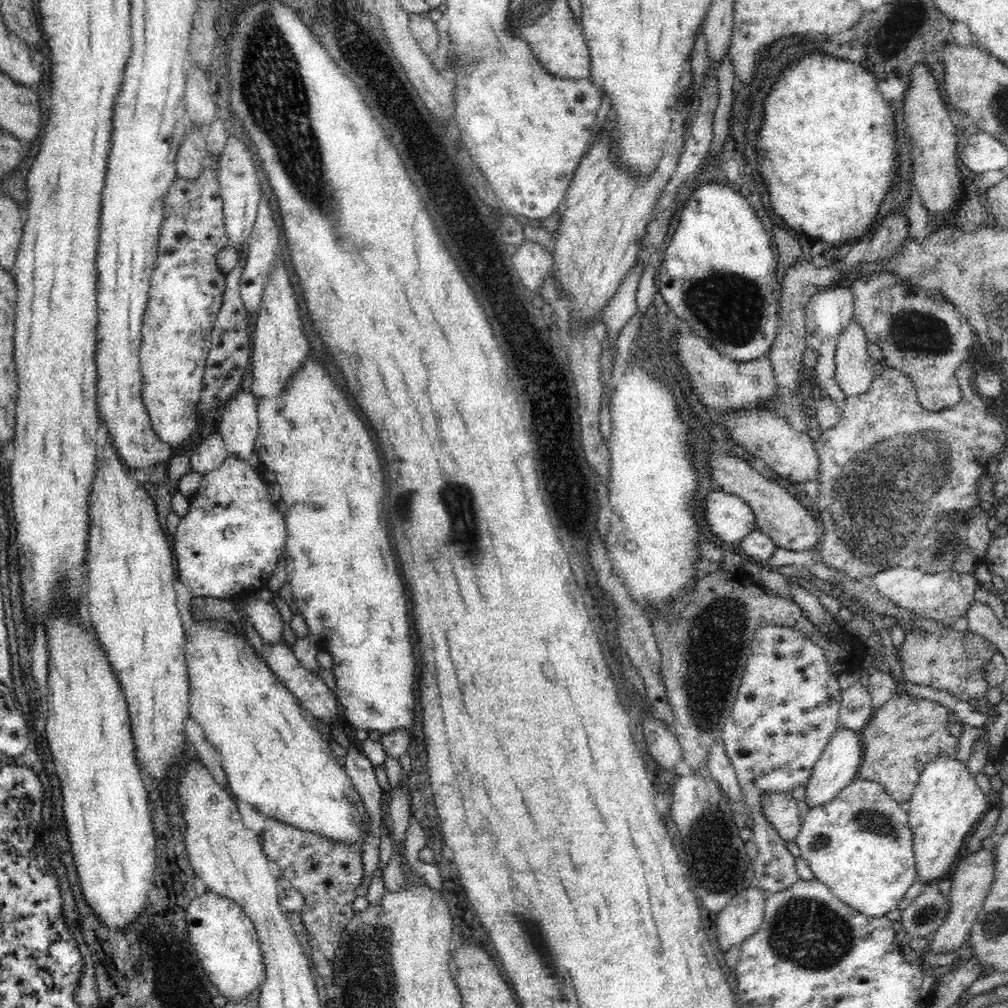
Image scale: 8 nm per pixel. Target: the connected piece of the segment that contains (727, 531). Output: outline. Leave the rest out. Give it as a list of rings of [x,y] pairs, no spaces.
[[[710,490],[704,496],[704,520],[717,542],[740,542],[757,529],[755,512],[735,493]]]

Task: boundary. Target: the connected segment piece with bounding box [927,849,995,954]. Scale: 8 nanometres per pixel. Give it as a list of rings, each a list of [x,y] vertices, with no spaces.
[[[980,849],[965,856],[952,872],[951,890],[948,896],[950,899],[950,912],[940,922],[940,926],[928,938],[929,950],[932,952],[944,952],[945,949],[960,948],[962,942],[966,941],[973,922],[980,912],[984,899],[994,882],[995,876],[995,852],[993,850]]]

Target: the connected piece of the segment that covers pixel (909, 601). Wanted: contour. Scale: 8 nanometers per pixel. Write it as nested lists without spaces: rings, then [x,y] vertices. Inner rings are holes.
[[[900,565],[879,572],[871,579],[878,585],[879,594],[884,599],[894,605],[908,608],[908,611],[920,617],[920,620],[934,621],[940,627],[948,628],[968,616],[968,610],[972,602],[975,602],[975,590],[980,585],[973,574],[951,570],[926,574],[916,568],[908,569]]]

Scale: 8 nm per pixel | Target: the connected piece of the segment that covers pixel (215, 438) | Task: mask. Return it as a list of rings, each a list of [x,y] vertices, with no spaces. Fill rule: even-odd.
[[[214,432],[203,438],[202,442],[196,446],[196,450],[193,450],[190,454],[189,470],[194,469],[200,475],[203,475],[220,465],[227,454],[223,436],[218,432]]]

